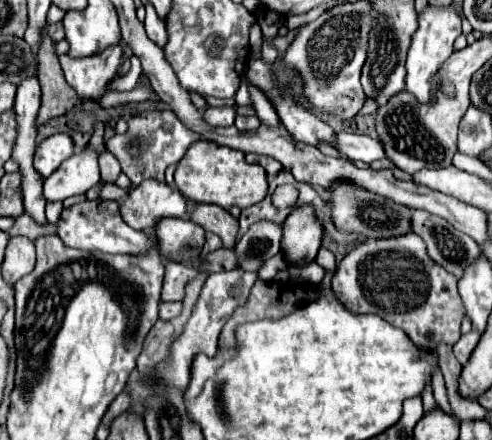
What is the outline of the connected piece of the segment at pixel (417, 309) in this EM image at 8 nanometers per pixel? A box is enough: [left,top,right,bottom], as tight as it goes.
[332,231,466,349]

